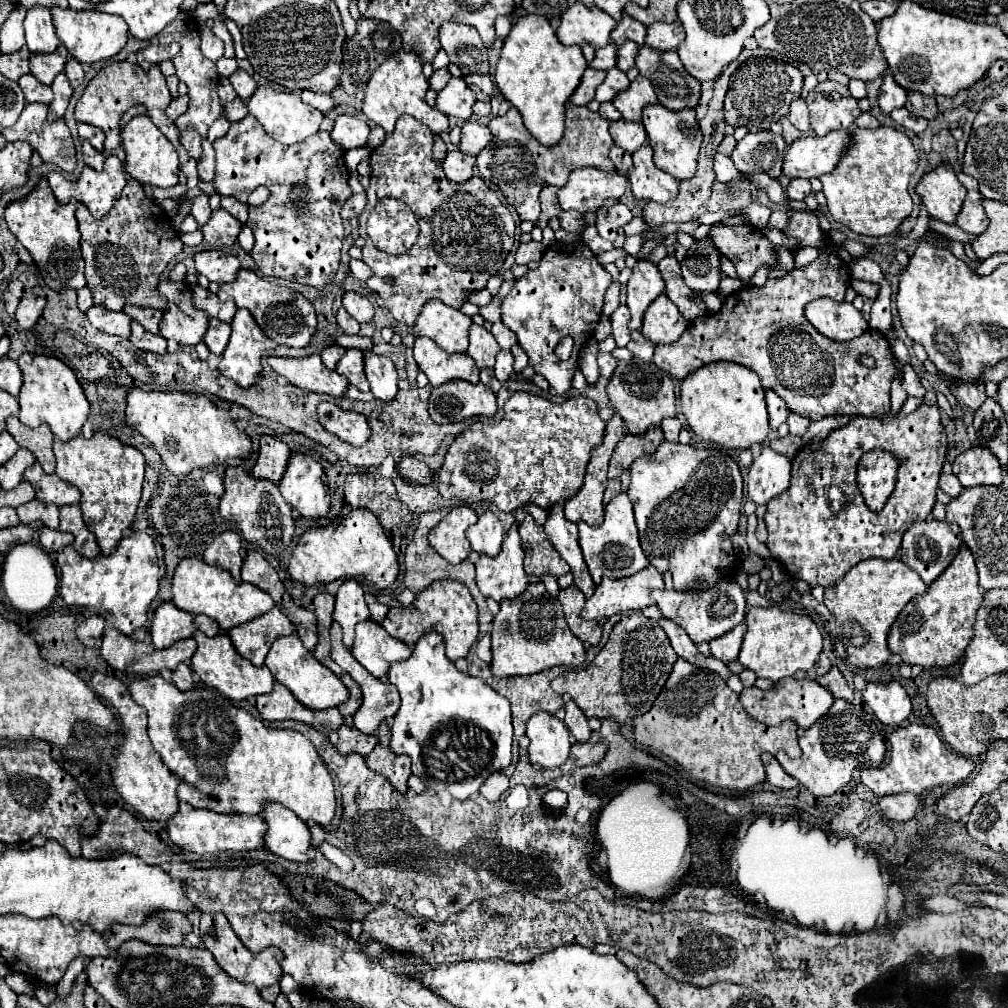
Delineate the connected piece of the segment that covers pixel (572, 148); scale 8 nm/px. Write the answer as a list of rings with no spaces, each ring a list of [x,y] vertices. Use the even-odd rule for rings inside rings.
[[[568,103],[566,107],[566,131],[564,139],[556,147],[542,147],[522,125],[522,115],[512,107],[504,117],[492,119],[488,123],[494,139],[492,143],[478,155],[476,167],[482,175],[482,179],[492,181],[500,187],[504,197],[510,205],[518,211],[520,221],[536,221],[540,215],[540,201],[538,195],[542,191],[542,185],[556,185],[562,187],[568,179],[568,175],[574,169],[580,167],[594,167],[606,173],[614,173],[612,161],[608,157],[608,151],[612,147],[612,137],[608,133],[608,121],[600,119],[598,113],[590,111],[588,107],[578,107],[574,103]]]

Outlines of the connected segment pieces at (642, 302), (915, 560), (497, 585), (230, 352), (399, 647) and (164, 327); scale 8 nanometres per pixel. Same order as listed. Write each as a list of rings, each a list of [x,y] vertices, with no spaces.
[[[640,259],[636,267],[632,269],[632,275],[628,279],[628,299],[626,305],[632,313],[632,319],[628,323],[630,329],[642,329],[642,317],[648,309],[648,305],[664,293],[664,279],[656,267],[656,263]]]
[[[928,519],[922,523],[914,523],[902,539],[902,547],[900,547],[900,559],[912,567],[926,585],[930,585],[934,579],[938,579],[938,575],[952,563],[952,559],[956,557],[956,553],[960,551],[960,547],[964,545],[960,527],[956,527],[956,523],[948,523],[948,521],[936,521],[936,519]]]
[[[518,523],[506,533],[502,551],[496,559],[484,555],[476,561],[476,585],[482,595],[492,597],[494,601],[516,599],[528,587],[528,577],[522,567],[522,545],[518,535]]]
[[[238,309],[234,319],[232,319],[230,343],[228,343],[228,347],[222,355],[222,361],[220,361],[220,373],[224,377],[232,379],[240,387],[252,387],[256,377],[262,371],[262,357],[266,355],[266,351],[274,351],[274,349],[276,349],[276,343],[264,335],[264,331],[252,319],[250,311],[248,309]]]
[[[364,621],[356,625],[352,655],[366,671],[382,679],[386,677],[390,665],[394,661],[406,661],[412,655],[412,649],[398,639],[392,639],[382,625],[374,621]]]
[[[160,281],[158,291],[168,299],[168,311],[160,321],[160,335],[164,339],[174,339],[178,345],[196,345],[202,341],[208,329],[208,315],[192,305],[192,287],[186,281]]]

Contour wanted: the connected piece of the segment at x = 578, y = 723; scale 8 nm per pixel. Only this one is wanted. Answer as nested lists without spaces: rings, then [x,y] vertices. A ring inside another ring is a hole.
[[[568,701],[568,703],[564,705],[564,709],[566,709],[566,719],[564,719],[564,723],[566,723],[568,731],[570,731],[572,735],[578,735],[576,741],[586,743],[586,741],[590,739],[590,733],[592,733],[590,725],[588,725],[588,719],[586,719],[584,713],[576,707],[576,703],[572,703],[572,701]]]

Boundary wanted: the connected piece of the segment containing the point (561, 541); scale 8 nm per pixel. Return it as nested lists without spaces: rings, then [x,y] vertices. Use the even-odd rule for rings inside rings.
[[[556,505],[556,507],[550,509],[550,517],[544,523],[544,529],[546,529],[548,537],[552,539],[560,557],[570,565],[570,573],[574,575],[574,587],[580,589],[586,597],[590,597],[594,593],[596,585],[592,583],[592,577],[588,575],[588,567],[582,559],[576,523],[568,523],[564,519],[562,507]]]

